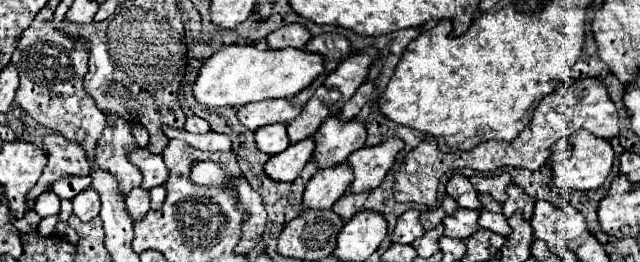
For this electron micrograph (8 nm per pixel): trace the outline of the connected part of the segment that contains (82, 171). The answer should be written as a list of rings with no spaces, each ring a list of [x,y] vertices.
[[[46,135],[44,147],[48,153],[48,165],[44,167],[42,177],[38,179],[38,187],[32,189],[28,195],[30,209],[34,209],[36,199],[50,189],[50,185],[64,177],[86,177],[88,175],[88,161],[86,151],[78,147],[78,143],[70,143],[68,139],[60,139],[60,135]]]

